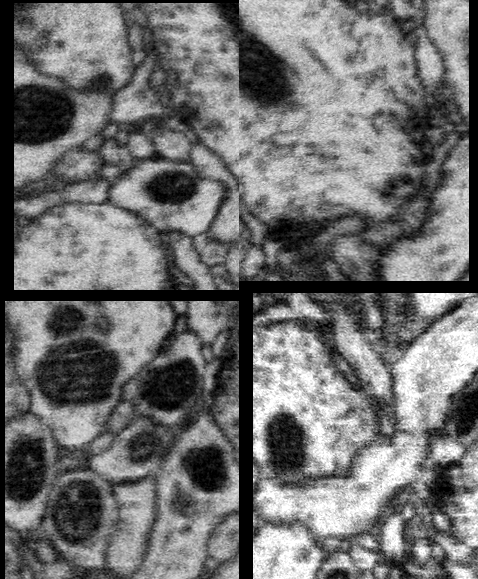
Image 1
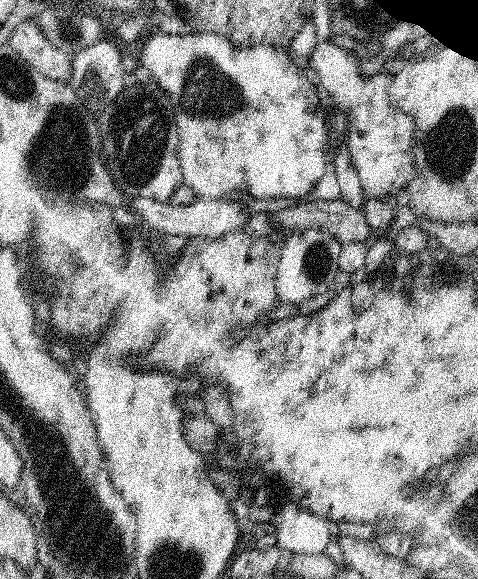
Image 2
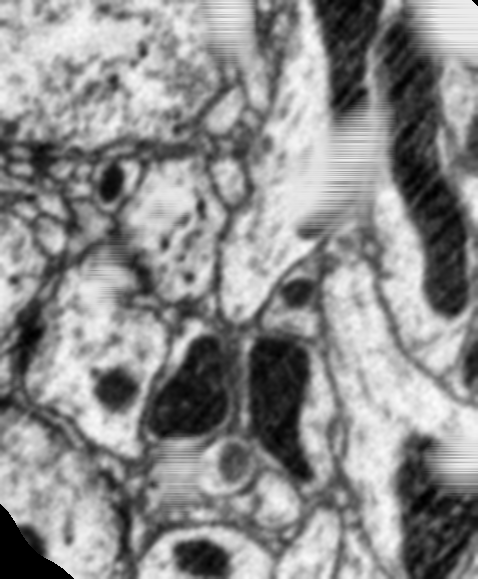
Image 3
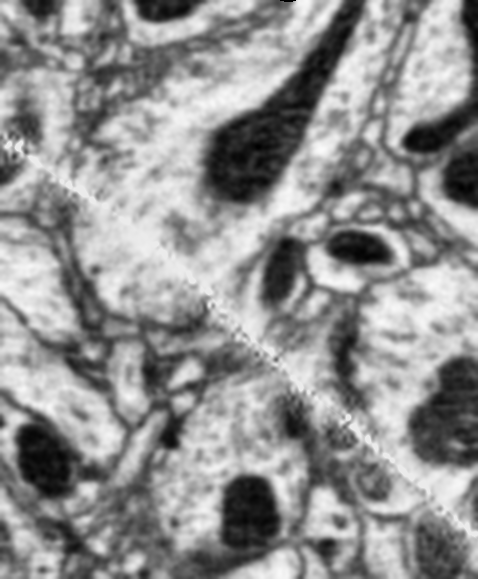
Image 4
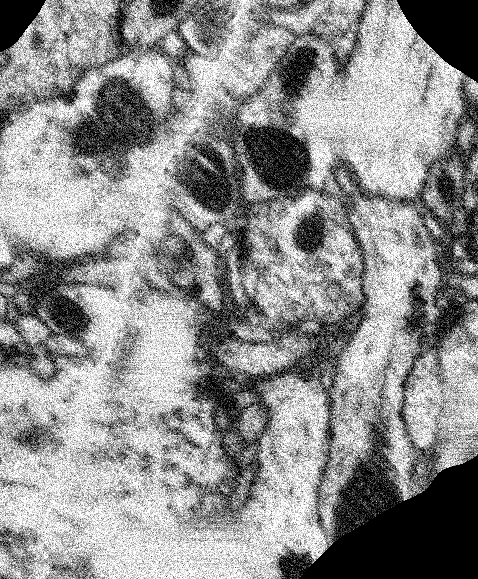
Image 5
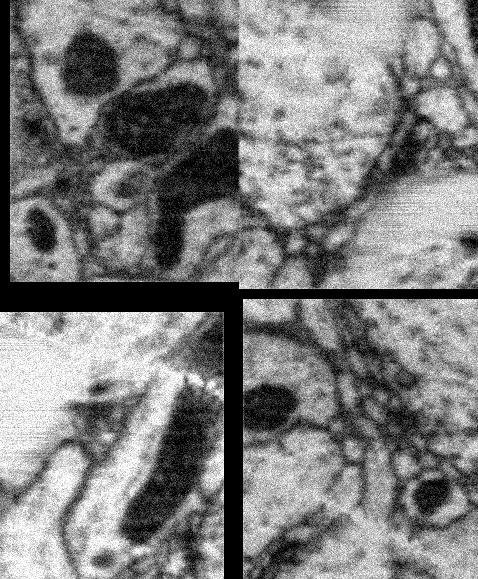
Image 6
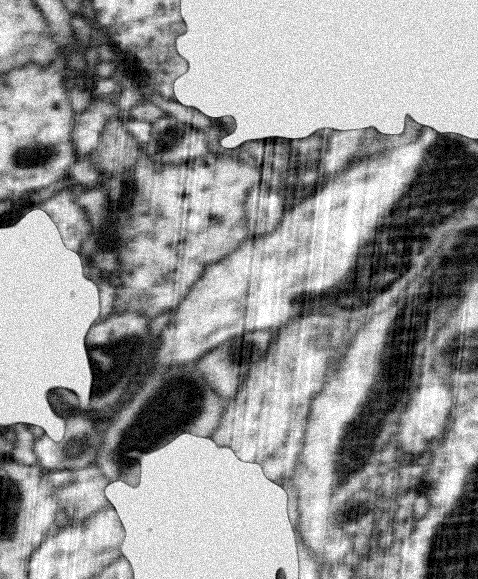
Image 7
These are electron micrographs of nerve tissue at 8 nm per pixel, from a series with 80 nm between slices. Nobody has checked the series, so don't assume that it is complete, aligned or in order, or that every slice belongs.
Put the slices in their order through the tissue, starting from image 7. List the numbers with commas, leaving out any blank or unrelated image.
7, 3, 6, 2, 5, 1, 4

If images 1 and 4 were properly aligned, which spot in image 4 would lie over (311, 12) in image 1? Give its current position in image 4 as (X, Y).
(195, 81)

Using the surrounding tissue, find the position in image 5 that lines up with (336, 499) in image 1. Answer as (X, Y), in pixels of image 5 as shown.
(390, 230)

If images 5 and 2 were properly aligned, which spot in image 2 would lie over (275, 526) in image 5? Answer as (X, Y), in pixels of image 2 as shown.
(188, 535)

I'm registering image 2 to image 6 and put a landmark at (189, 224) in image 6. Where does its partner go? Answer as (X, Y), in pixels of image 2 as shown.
(29, 110)

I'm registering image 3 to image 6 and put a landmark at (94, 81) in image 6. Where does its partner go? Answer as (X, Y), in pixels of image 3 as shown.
(129, 403)

